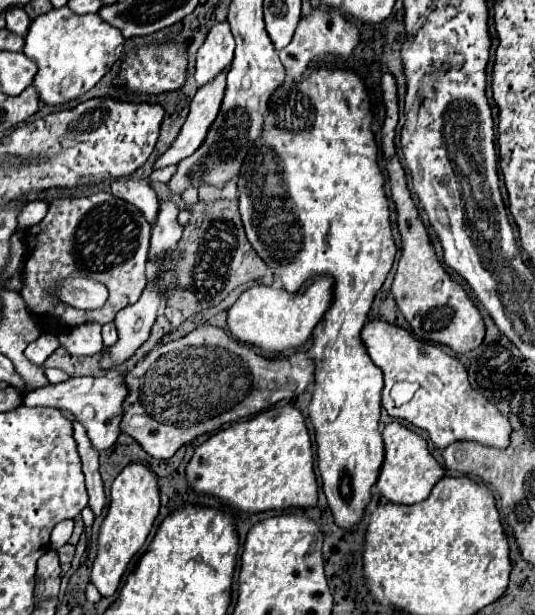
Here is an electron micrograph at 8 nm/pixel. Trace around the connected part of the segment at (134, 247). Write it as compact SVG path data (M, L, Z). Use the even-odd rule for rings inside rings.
M97 192L81 198L57 198L41 224L25 232L27 238L27 262L25 262L25 286L21 296L27 302L27 308L39 316L59 318L59 326L81 326L85 322L107 324L113 322L115 314L139 300L141 292L147 286L145 264L151 238L151 224L147 218L121 198L115 198L109 192ZM67 276L87 276L99 280L107 286L109 298L97 310L75 310L59 304L51 298L45 288L55 284L59 278Z

